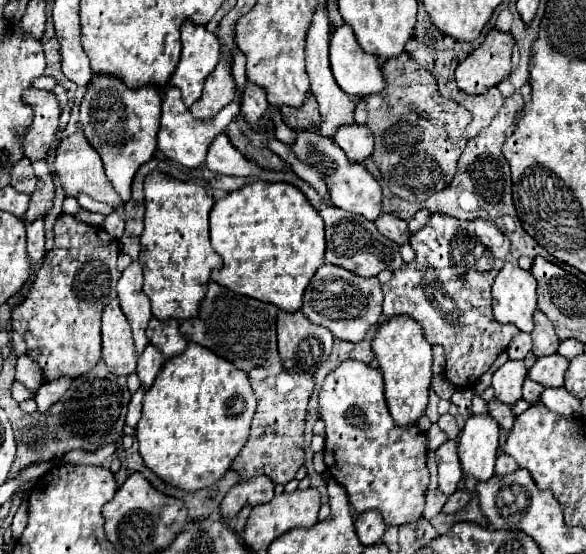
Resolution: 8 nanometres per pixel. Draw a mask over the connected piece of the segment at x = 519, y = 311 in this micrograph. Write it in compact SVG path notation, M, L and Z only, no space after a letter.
M506 262L498 272L494 286L494 318L500 324L514 324L522 332L534 330L534 310L538 308L536 280L520 266Z

